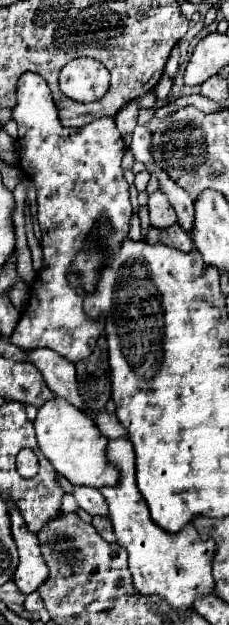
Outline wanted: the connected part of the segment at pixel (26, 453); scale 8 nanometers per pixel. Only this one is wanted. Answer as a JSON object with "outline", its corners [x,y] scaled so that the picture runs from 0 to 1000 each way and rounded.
{"outline":[[[96,718],[70,731],[70,744],[79,744],[79,757],[96,763],[140,763],[166,757],[166,734],[140,718]]]}

